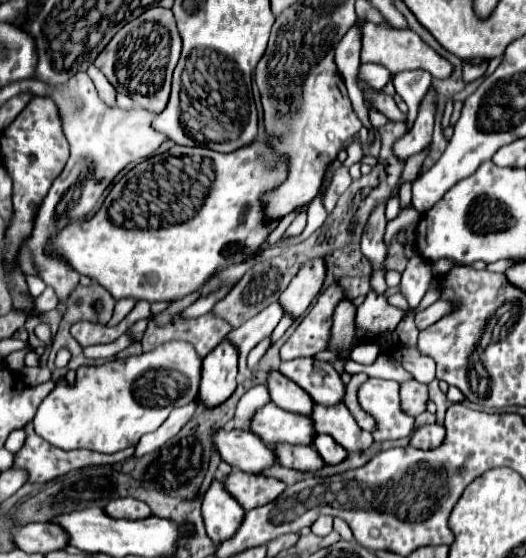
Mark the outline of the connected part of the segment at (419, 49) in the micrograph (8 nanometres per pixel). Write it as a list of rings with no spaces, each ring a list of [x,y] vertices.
[[[359,23],[355,25],[361,27],[361,63],[379,63],[387,67],[393,75],[401,71],[411,71],[411,69],[423,69],[429,71],[437,79],[445,79],[451,75],[453,67],[447,59],[437,55],[429,45],[421,41],[421,37],[409,29],[391,29],[387,25],[375,25],[375,23]]]

